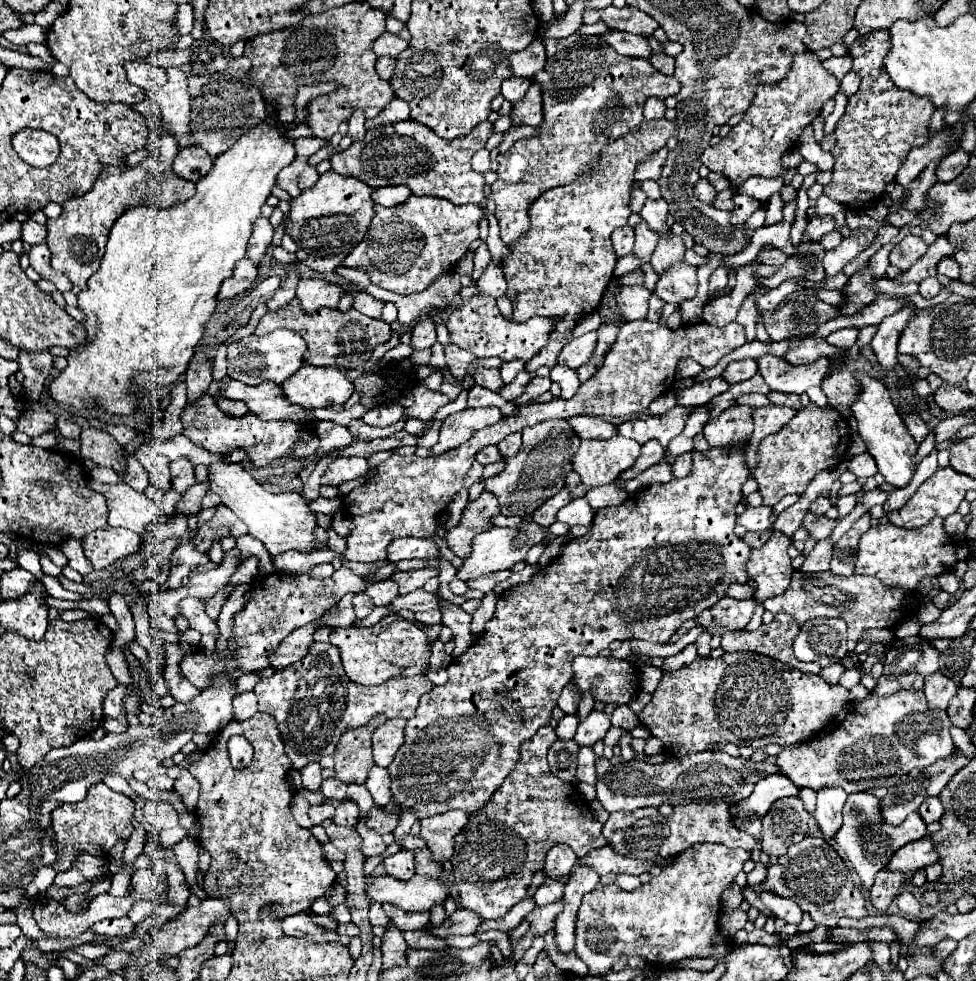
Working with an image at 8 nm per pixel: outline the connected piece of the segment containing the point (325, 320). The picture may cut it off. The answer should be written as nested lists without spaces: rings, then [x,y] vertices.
[[[297,300],[289,302],[285,308],[281,308],[277,312],[267,312],[259,320],[255,334],[269,334],[271,330],[277,330],[277,328],[289,328],[289,330],[295,330],[303,336],[303,340],[307,342],[307,352],[303,356],[305,364],[339,366],[339,368],[347,368],[347,370],[359,368],[361,364],[369,362],[375,346],[385,344],[391,338],[391,326],[389,324],[385,324],[383,320],[369,318],[369,316],[357,312],[355,308],[351,308],[347,312],[323,308],[323,310],[313,312],[313,314],[303,314]]]

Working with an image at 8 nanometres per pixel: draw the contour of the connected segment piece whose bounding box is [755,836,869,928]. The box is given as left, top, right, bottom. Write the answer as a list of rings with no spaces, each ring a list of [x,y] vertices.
[[[805,836],[803,842],[793,844],[787,856],[781,856],[777,864],[767,868],[767,878],[755,886],[755,892],[769,890],[777,896],[791,898],[803,912],[809,912],[817,924],[835,928],[841,918],[867,918],[867,906],[861,890],[857,888],[851,872],[841,856],[827,844],[825,838]]]

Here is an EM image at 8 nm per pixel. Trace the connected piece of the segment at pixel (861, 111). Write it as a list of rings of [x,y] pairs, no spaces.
[[[877,30],[859,36],[849,48],[853,58],[853,72],[859,74],[861,86],[849,98],[847,110],[837,122],[833,132],[835,146],[831,150],[835,158],[833,180],[823,188],[825,196],[843,204],[853,212],[865,212],[869,204],[877,204],[887,184],[895,182],[897,170],[913,148],[917,136],[929,136],[927,124],[935,106],[921,96],[903,92],[891,84],[887,70],[883,68],[885,54],[891,50],[891,34],[887,30]]]

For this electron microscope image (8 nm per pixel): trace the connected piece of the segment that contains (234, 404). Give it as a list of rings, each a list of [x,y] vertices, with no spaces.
[[[219,396],[219,398],[217,398],[217,406],[219,406],[223,412],[227,412],[229,416],[243,416],[243,414],[249,412],[249,408],[247,408],[247,404],[245,404],[243,400],[229,400],[229,398],[225,398],[225,396]]]

